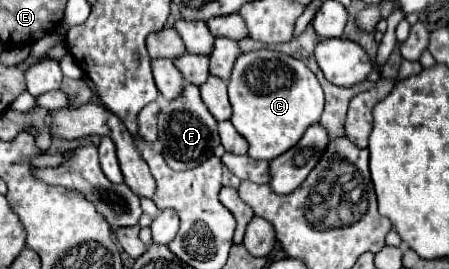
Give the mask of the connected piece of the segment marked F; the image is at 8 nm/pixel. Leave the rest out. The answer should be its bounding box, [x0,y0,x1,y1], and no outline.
[158,85,220,171]

